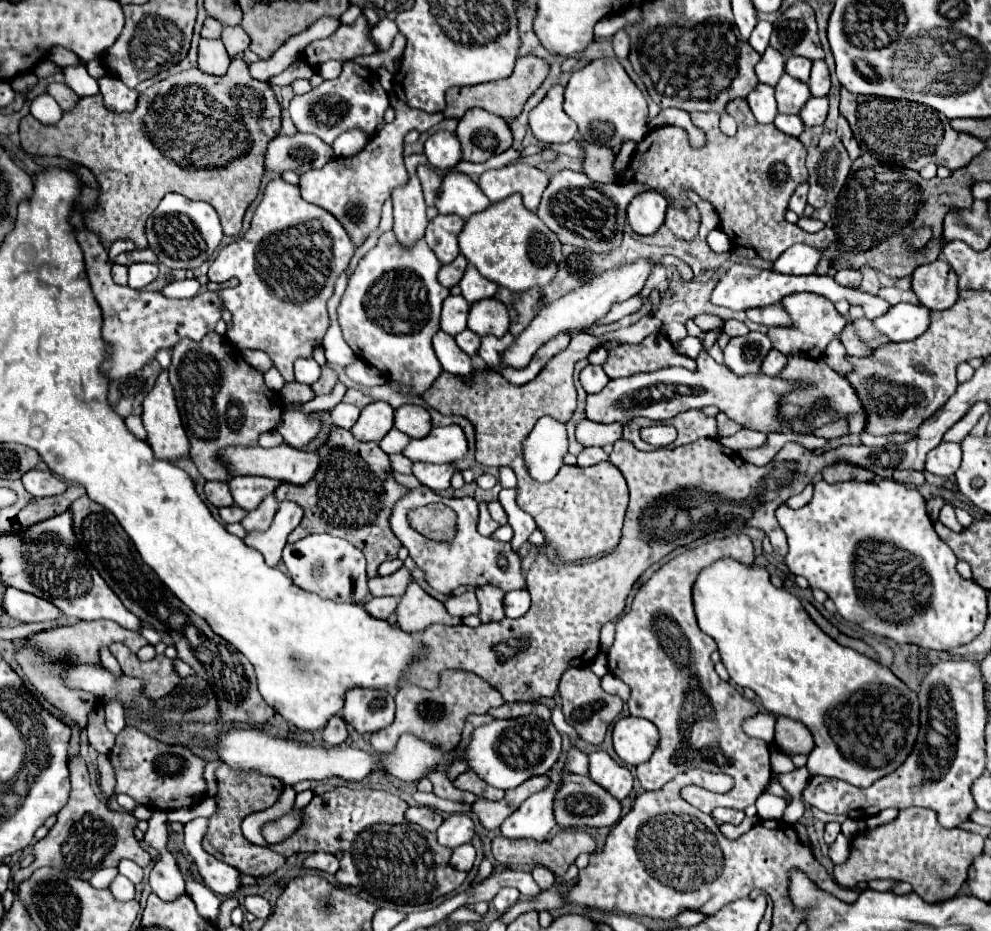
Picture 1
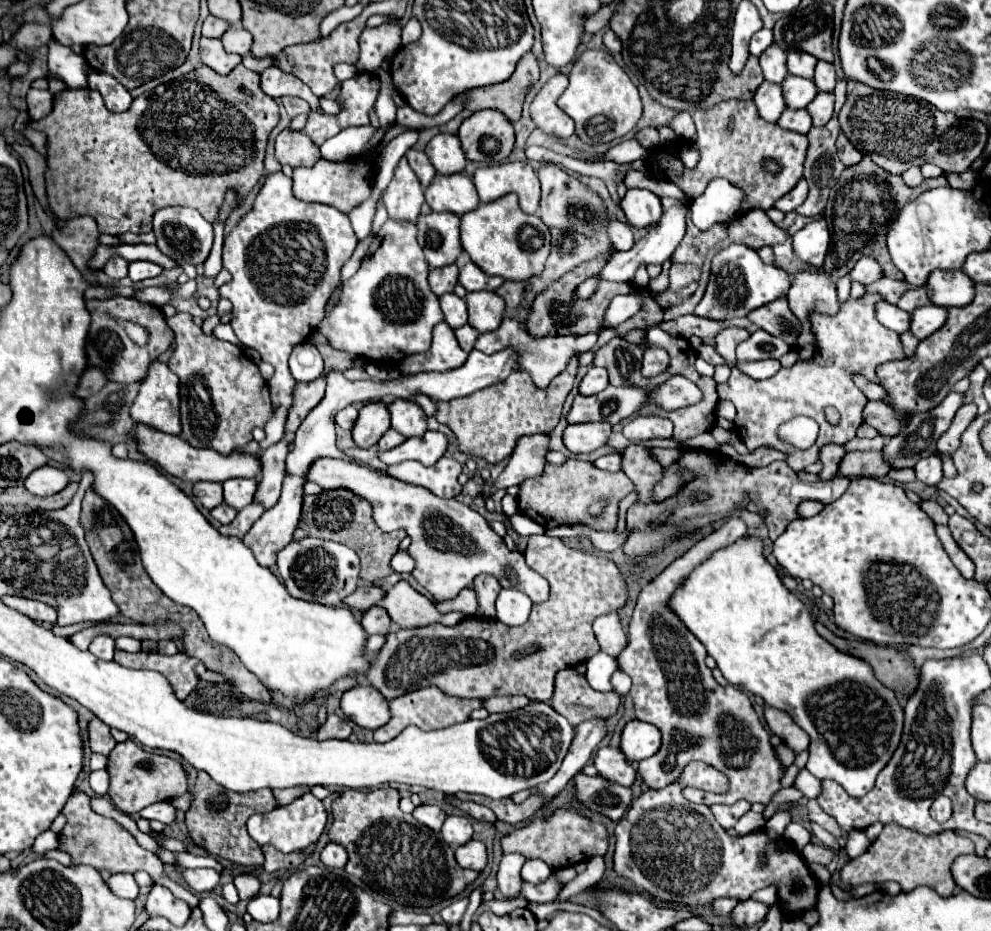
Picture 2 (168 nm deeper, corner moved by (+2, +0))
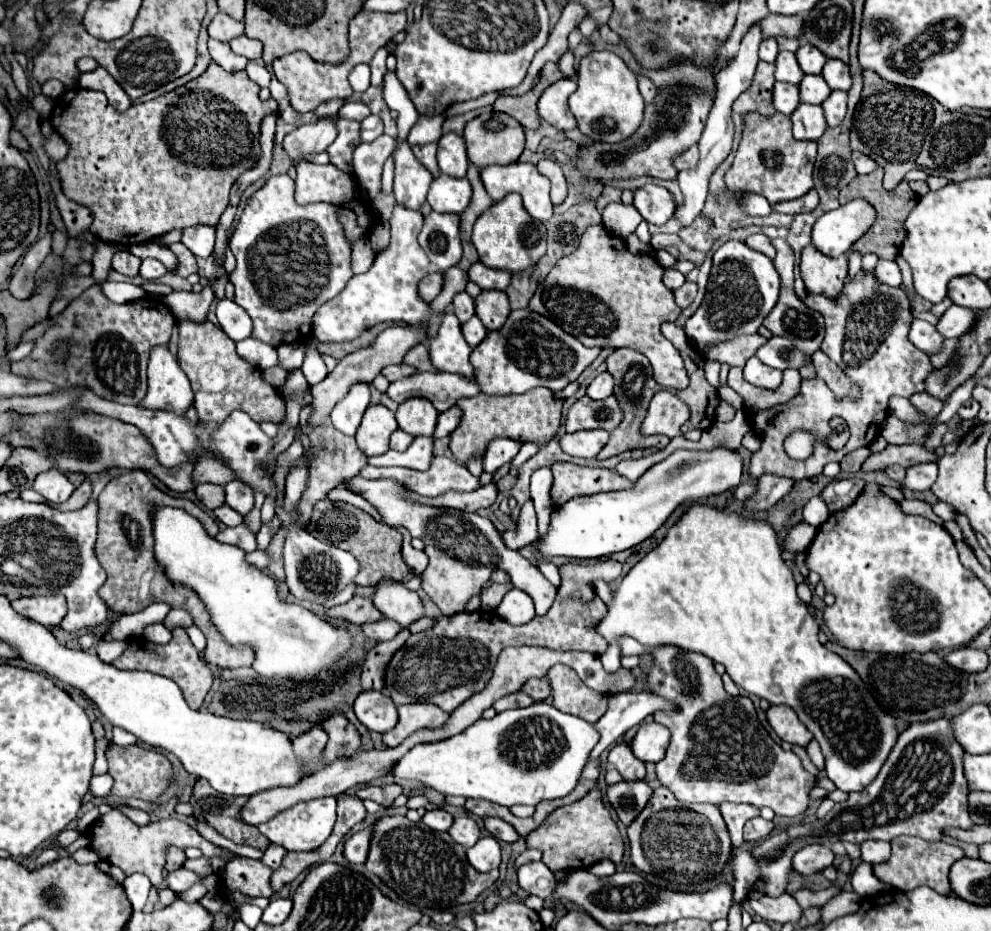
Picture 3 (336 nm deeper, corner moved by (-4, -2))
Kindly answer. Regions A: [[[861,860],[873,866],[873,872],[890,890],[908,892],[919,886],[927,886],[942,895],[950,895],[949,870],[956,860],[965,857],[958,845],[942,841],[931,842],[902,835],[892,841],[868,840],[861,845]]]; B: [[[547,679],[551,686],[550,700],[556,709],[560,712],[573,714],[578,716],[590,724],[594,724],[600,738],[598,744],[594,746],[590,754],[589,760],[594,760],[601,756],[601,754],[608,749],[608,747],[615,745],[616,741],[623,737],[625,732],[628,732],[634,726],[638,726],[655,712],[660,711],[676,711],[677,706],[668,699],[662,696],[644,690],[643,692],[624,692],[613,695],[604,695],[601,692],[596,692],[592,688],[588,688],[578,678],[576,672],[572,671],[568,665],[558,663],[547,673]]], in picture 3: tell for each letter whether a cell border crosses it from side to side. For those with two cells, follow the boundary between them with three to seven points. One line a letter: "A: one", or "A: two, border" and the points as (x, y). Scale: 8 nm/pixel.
A: two, border (891, 841), (890, 857), (873, 867)
B: two, border (607, 695), (607, 708), (594, 724)

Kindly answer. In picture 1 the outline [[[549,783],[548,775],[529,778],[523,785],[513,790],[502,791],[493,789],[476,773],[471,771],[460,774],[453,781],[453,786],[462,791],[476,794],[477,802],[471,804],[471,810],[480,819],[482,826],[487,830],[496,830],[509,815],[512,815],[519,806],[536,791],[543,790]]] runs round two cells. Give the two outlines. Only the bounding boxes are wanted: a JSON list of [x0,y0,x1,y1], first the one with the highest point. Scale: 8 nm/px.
[[453,771,505,801],[471,775,549,830]]

